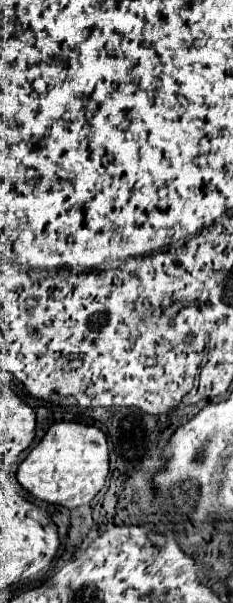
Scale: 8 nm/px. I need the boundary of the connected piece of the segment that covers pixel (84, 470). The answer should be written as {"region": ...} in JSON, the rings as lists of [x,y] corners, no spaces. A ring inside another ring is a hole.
{"region":[[[53,423],[37,447],[17,467],[19,485],[39,501],[75,509],[89,505],[109,475],[109,449],[105,433],[83,423]]]}

